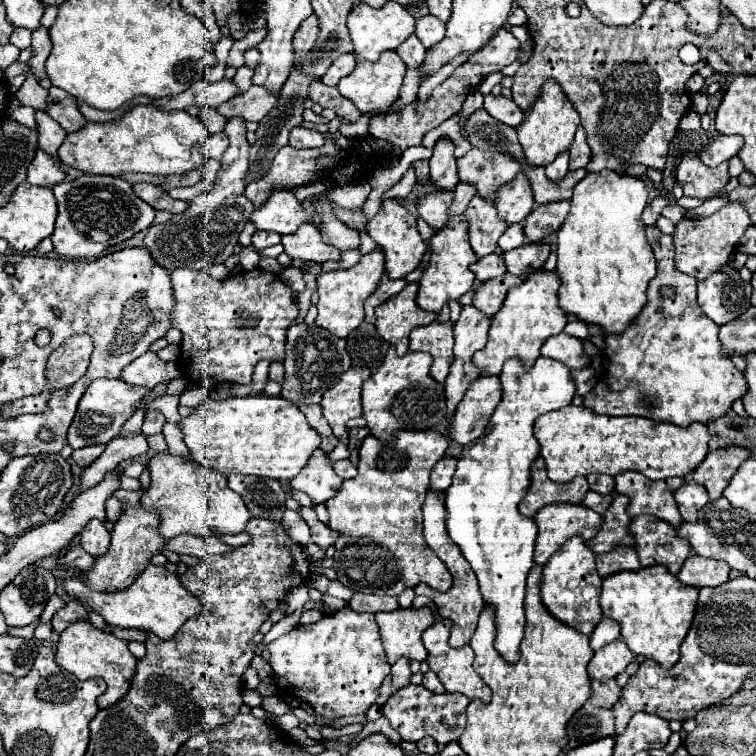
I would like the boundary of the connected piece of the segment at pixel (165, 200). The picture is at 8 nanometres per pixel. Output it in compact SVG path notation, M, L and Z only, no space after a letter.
M133 184L133 192L155 210L169 210L173 214L181 214L189 206L185 200L173 200L165 190L155 184Z

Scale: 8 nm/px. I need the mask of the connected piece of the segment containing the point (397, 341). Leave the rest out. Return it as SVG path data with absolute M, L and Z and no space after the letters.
M407 284L399 294L389 298L375 310L377 332L389 344L393 344L397 354L401 356L409 352L409 332L417 326L431 324L435 320L435 314L419 310L415 302L417 288L417 284Z

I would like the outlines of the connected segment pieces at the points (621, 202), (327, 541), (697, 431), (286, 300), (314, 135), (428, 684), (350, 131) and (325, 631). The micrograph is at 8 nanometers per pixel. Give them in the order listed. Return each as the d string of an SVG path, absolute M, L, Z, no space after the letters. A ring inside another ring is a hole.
M615 172L587 174L573 190L571 212L557 232L557 274L561 276L559 306L563 312L577 316L585 324L603 328L603 334L623 334L647 304L649 280L657 274L655 256L645 236L645 222L641 220L643 208L649 202L649 192L643 180L621 176Z
M325 526L323 532L319 532L319 534L315 532L315 528L313 528L313 532L311 532L311 540L313 540L315 544L319 544L323 550L327 550L327 548L335 542L335 536L337 536L337 534L335 534L331 528L327 528L327 526Z
M565 406L561 410L547 412L535 420L535 438L541 444L541 456L545 460L547 476L553 482L569 482L575 476L587 476L587 474L609 474L617 476L619 472L639 472L647 476L649 480L667 480L673 476L685 478L691 474L707 456L709 452L709 432L707 426L695 424L689 426L687 430L679 430L679 426L667 426L659 422L651 422L647 418L637 418L637 416L625 416L625 418L615 418L615 416L599 416L591 412L585 406Z
M179 268L171 272L175 306L171 310L171 326L181 330L181 356L177 360L179 370L187 376L205 376L213 382L237 382L249 384L253 368L259 360L283 362L285 358L285 334L289 324L299 314L295 292L281 280L281 276L255 268L251 272L231 274L227 280L213 280L205 270Z
M295 128L289 134L289 146L293 148L317 148L323 146L323 134L313 128Z
M427 672L425 676L423 676L423 682L421 682L421 686L425 686L427 690L431 690L431 692L435 692L435 694L439 694L441 690L443 690L443 684L439 682L439 678L437 678L437 674L435 672Z
M362 113L355 123L340 126L339 132L347 138L364 138L367 134L369 121L369 114Z
M349 606L337 614L323 616L315 624L293 628L289 634L271 642L269 652L277 686L287 696L301 698L325 720L365 714L375 704L379 686L391 668L385 658L375 614L355 612Z

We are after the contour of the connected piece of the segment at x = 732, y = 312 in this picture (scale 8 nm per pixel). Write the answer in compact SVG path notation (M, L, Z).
M717 272L717 274L711 274L709 278L701 280L699 282L699 306L701 310L719 326L735 320L737 316L743 316L749 306L751 306L751 284L743 282L739 272Z

